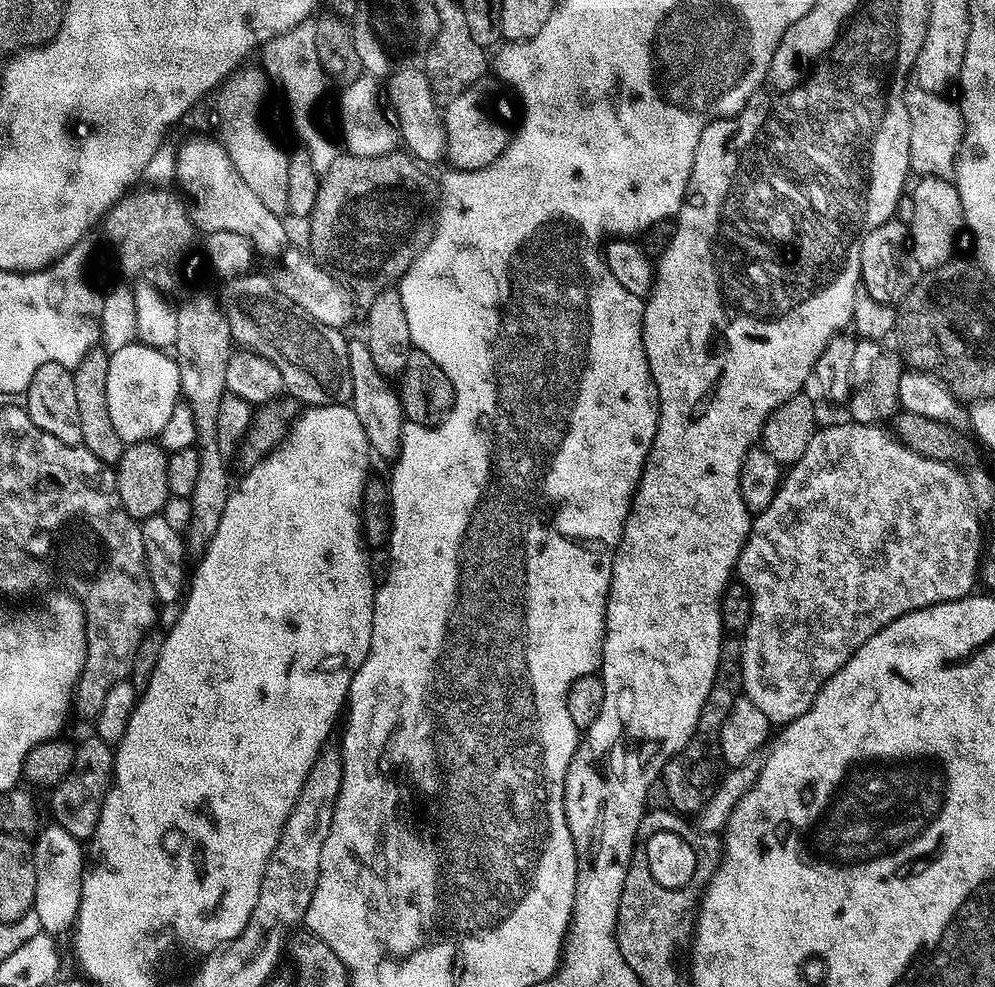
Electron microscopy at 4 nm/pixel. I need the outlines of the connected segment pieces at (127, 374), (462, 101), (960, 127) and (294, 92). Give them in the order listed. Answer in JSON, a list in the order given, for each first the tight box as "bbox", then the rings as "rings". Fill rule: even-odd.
[{"bbox":[106,342,182,445],"rings":[[[133,342],[122,346],[122,350],[111,352],[108,361],[110,374],[106,374],[106,403],[110,406],[110,419],[114,421],[114,430],[118,430],[118,438],[122,438],[125,445],[129,445],[159,437],[174,406],[182,400],[180,375],[175,359],[167,351]]]},{"bbox":[443,83,509,172],"rings":[[[483,83],[471,84],[462,94],[451,97],[447,101],[448,108],[443,109],[446,132],[446,160],[457,172],[473,172],[490,166],[508,148],[509,129],[504,129],[492,117],[488,109],[488,96],[484,93]]]},{"bbox":[906,86,964,180],"rings":[[[912,86],[906,99],[910,114],[910,162],[909,169],[917,177],[933,176],[952,180],[956,174],[956,155],[960,153],[960,139],[964,136],[964,119],[959,103],[948,101],[947,95],[927,92]]]},{"bbox":[274,17,340,175],"rings":[[[308,17],[297,24],[289,31],[280,33],[274,41],[274,62],[278,76],[285,89],[284,94],[290,106],[290,120],[298,141],[310,154],[314,170],[324,175],[330,170],[330,165],[340,155],[339,145],[337,146],[318,128],[314,122],[314,106],[321,98],[328,77],[322,70],[322,64],[318,57],[317,24],[313,17]]]}]

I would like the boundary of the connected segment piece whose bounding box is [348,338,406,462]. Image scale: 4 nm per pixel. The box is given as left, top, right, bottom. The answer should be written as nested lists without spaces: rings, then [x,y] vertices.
[[[367,339],[348,340],[348,365],[352,378],[350,407],[354,410],[354,414],[358,414],[360,429],[366,434],[369,449],[375,455],[377,452],[384,460],[399,461],[400,448],[403,446],[402,430],[406,423],[399,391],[393,385],[392,388],[388,385],[389,377],[381,373],[374,364]]]

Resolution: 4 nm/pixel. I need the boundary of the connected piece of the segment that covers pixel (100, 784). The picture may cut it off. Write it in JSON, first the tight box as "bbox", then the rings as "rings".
{"bbox":[51,734,114,842],"rings":[[[92,734],[84,741],[76,744],[74,766],[70,766],[70,774],[58,782],[58,786],[51,789],[52,816],[55,823],[72,834],[81,842],[91,841],[96,835],[96,827],[102,814],[104,799],[108,789],[112,787],[112,774],[114,771],[114,748],[101,740],[99,735]]]}

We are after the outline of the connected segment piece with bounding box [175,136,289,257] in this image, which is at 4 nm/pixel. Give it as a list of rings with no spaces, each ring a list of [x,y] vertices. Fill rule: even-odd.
[[[196,136],[179,145],[176,148],[175,183],[180,184],[179,191],[190,201],[190,219],[199,231],[201,228],[201,233],[226,230],[230,234],[242,234],[242,238],[246,238],[249,245],[264,256],[277,257],[289,243],[285,221],[273,214],[258,199],[258,194],[246,186],[242,174],[238,174],[238,166],[230,162],[230,154],[219,139]]]

